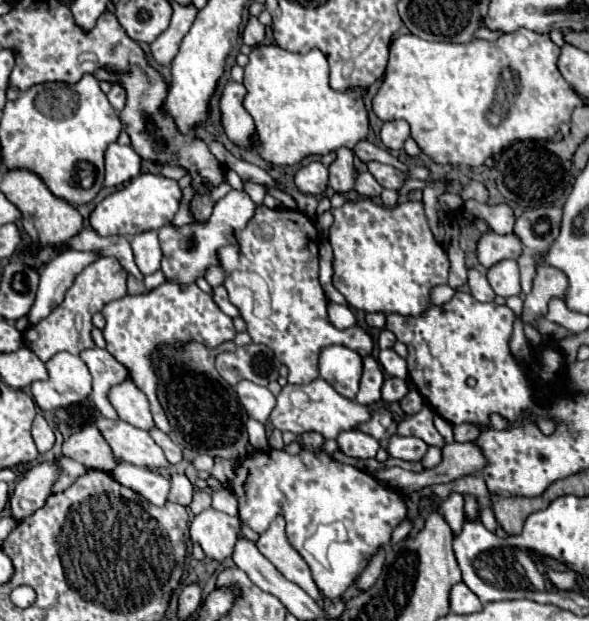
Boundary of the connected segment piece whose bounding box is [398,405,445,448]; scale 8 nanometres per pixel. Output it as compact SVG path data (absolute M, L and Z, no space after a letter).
M424 405L420 413L406 417L400 425L398 425L398 435L416 436L421 438L427 445L441 448L445 441L439 434L433 423L434 411Z

